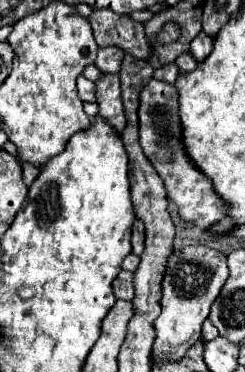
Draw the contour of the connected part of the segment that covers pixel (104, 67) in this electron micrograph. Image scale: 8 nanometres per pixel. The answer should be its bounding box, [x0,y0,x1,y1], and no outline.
[95,47,125,73]

